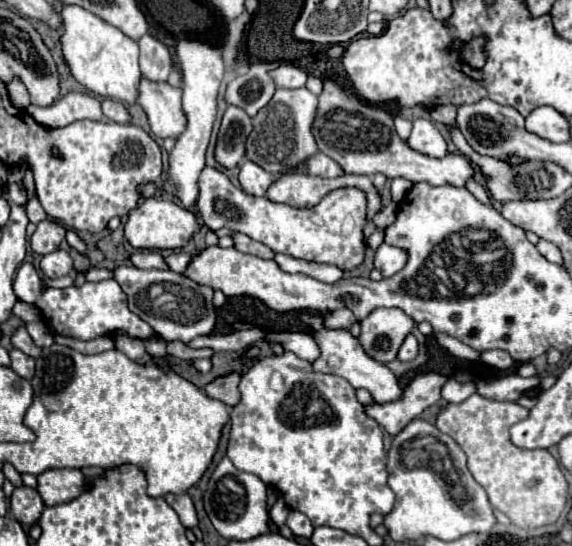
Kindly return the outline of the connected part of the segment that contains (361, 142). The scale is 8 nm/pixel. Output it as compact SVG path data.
M326 80L324 82L324 92L320 96L320 104L318 104L318 114L314 120L314 138L318 142L318 150L324 152L326 156L330 156L332 160L336 160L348 174L376 174L382 172L388 178L406 178L410 182L428 182L432 186L464 186L470 178L474 178L474 166L470 164L470 160L466 160L466 156L462 154L446 154L444 158L430 158L426 154L414 152L404 140L400 140L400 136L394 130L392 124L392 116L386 114L380 108L368 106L364 104L360 98L356 98L354 94L348 94L346 90L342 90L336 82Z

